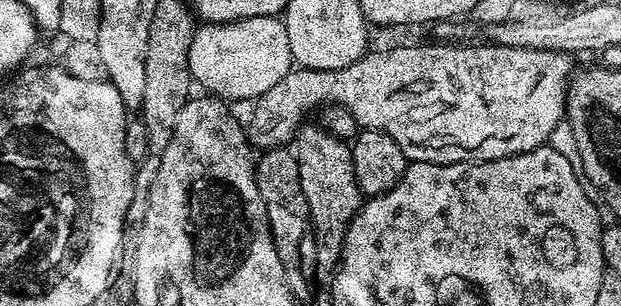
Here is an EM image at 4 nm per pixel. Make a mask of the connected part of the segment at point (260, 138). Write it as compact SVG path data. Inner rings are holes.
M434 45L438 47L390 47L387 51L367 50L352 65L343 71L313 71L307 67L291 69L284 78L276 81L268 93L253 100L254 112L250 115L250 124L245 124L246 138L251 148L259 152L271 151L274 147L286 147L297 136L299 127L303 124L302 117L309 113L313 107L325 108L327 105L341 105L348 114L356 120L359 128L367 131L382 131L406 154L407 160L415 163L483 163L493 159L503 159L509 155L519 155L534 151L549 140L552 129L566 119L566 93L570 86L572 70L570 71L571 56L564 51L541 51L531 47L499 47L485 45L486 47L458 47L462 45Z

